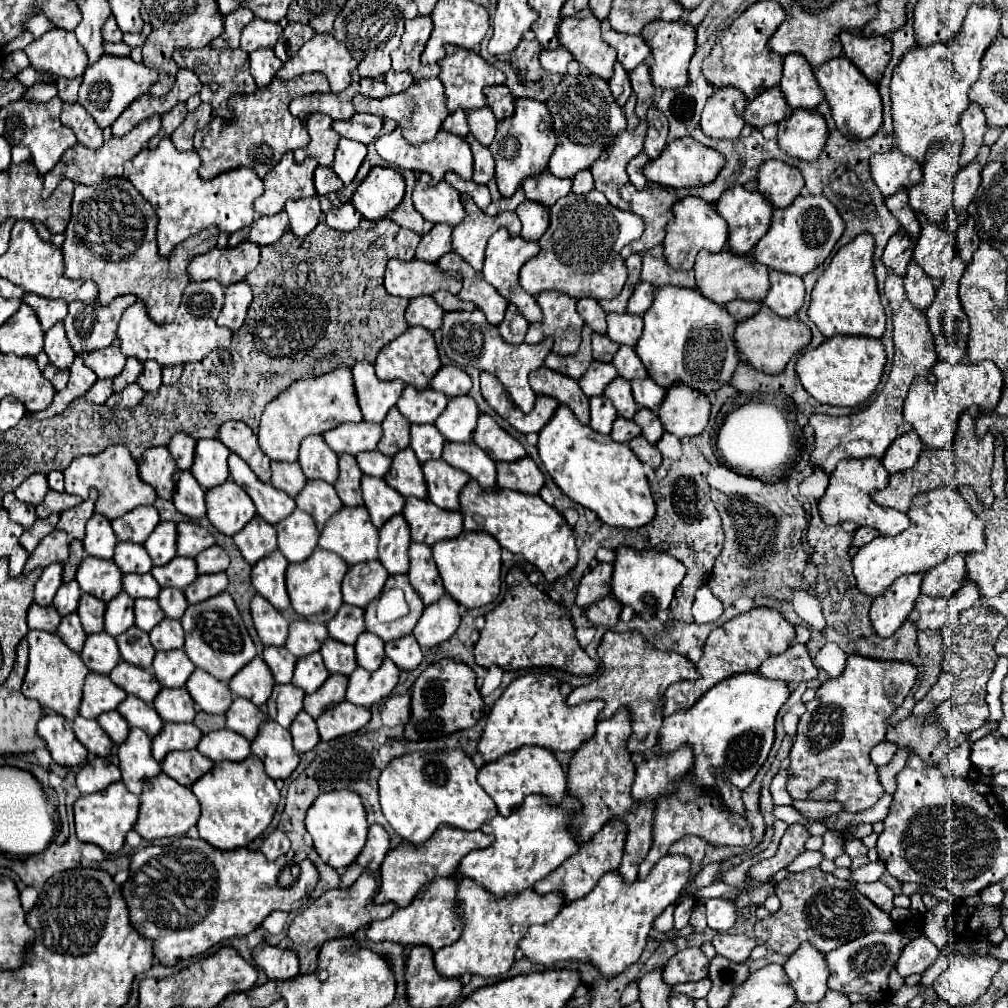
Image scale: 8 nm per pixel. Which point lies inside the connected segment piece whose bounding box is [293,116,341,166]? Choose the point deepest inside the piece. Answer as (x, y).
(324, 141)

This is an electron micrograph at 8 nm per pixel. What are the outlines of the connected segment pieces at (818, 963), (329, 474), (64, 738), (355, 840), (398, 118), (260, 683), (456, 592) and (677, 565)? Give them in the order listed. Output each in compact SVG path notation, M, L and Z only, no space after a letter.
M801 944L801 948L789 956L783 968L799 1002L815 1004L825 996L829 970L825 968L825 956L811 944Z
M307 436L301 442L299 464L303 468L303 474L311 480L323 480L335 484L339 476L337 454L325 444L323 436Z
M47 714L39 720L39 736L47 742L47 750L61 766L79 766L87 760L87 748L75 738L71 724L57 714Z
M327 792L321 794L307 810L305 828L311 834L313 846L321 856L321 860L331 868L341 870L347 868L361 854L367 842L369 824L367 824L367 814L361 804L361 798L355 792Z
M429 78L429 80L419 80L419 82L413 82L411 88L407 88L405 92L399 92L399 94L391 94L391 96L385 96L385 98L365 98L365 96L355 96L353 98L353 106L355 106L355 112L363 112L363 114L375 114L379 118L389 118L393 120L401 132L403 132L403 138L409 142L409 144L423 144L423 142L429 142L435 138L435 134L439 132L443 120L447 118L447 108L445 108L445 102L443 102L443 84L439 78Z
M259 656L253 658L251 664L247 664L241 672L237 672L237 676L233 676L233 680L229 682L229 688L235 696L247 698L255 706L261 706L269 700L273 686L275 686L273 674Z
M463 532L457 540L441 540L433 546L433 558L445 590L465 608L481 608L501 592L501 546L485 532Z
M617 548L615 554L617 558L611 580L613 596L623 606L631 606L639 616L655 616L659 610L667 610L677 586L685 578L685 566L679 560L673 560L673 556L657 550L637 552L633 548Z

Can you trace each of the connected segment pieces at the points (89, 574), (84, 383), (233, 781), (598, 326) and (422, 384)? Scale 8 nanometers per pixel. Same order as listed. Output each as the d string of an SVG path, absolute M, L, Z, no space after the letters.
M87 556L77 568L77 582L83 592L109 602L121 592L121 570L113 560L97 560Z
M77 356L75 362L73 362L73 368L69 370L69 384L61 392L55 394L49 408L45 408L43 412L31 414L31 418L33 420L43 420L43 418L51 418L55 414L61 414L75 398L83 396L95 384L95 380L97 380L97 374L91 368L87 368L83 364L83 360Z
M247 758L245 762L223 762L211 772L201 776L191 786L193 794L201 802L201 818L197 822L199 836L219 850L245 848L249 842L259 838L273 820L279 804L279 788L265 776L261 760Z
M579 300L577 302L577 312L581 314L581 318L585 320L585 324L597 332L597 334L605 334L607 324L605 324L605 310L599 306L597 300Z
M417 326L409 328L397 340L387 344L379 352L377 364L375 364L375 372L377 372L379 380L401 380L403 384L409 384L409 386L419 388L419 390L429 388L431 378L437 374L439 368L441 368L441 362L439 362L439 354L437 354L433 334L425 332L423 328L417 328Z

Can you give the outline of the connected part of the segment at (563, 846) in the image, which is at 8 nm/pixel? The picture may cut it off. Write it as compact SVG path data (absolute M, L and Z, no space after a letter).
M527 796L511 816L495 816L481 826L481 832L495 838L493 844L485 850L469 852L459 862L453 878L469 878L499 898L531 888L579 850L577 840L573 840L573 832L565 828L565 816L569 816L569 796L565 796L555 808L549 806L543 796Z

